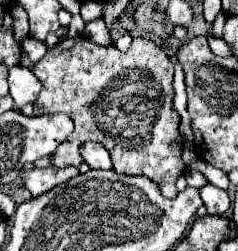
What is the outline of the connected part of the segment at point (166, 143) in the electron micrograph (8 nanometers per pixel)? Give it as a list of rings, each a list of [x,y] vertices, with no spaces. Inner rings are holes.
[[[84,36],[64,38],[54,48],[46,52],[42,60],[38,60],[32,68],[36,78],[42,82],[42,92],[34,102],[32,116],[46,116],[62,112],[72,118],[74,130],[72,134],[58,146],[52,154],[52,164],[56,168],[66,166],[80,166],[80,144],[84,140],[100,142],[112,158],[112,170],[116,174],[130,174],[130,176],[148,176],[154,180],[164,198],[176,198],[176,180],[180,174],[186,172],[186,164],[182,160],[182,136],[178,132],[180,116],[174,110],[174,62],[158,48],[154,42],[144,38],[134,38],[126,52],[120,52],[116,46],[98,48]]]

